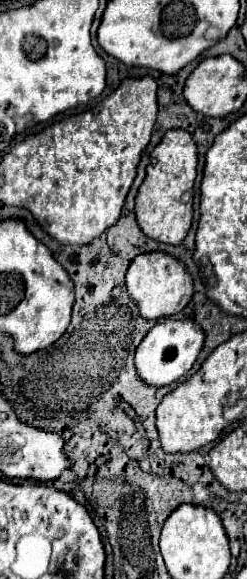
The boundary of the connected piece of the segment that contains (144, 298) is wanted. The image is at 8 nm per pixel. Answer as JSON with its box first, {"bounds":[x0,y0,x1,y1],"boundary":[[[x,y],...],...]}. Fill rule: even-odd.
{"bounds":[125,251,193,321],"boundary":[[[159,251],[143,253],[143,255],[135,257],[127,269],[125,285],[127,285],[129,297],[135,301],[137,309],[139,309],[139,315],[145,321],[157,321],[163,317],[171,317],[171,315],[183,311],[183,307],[193,297],[193,279],[185,271],[185,267],[179,261],[175,261],[173,257],[159,253]]]}

